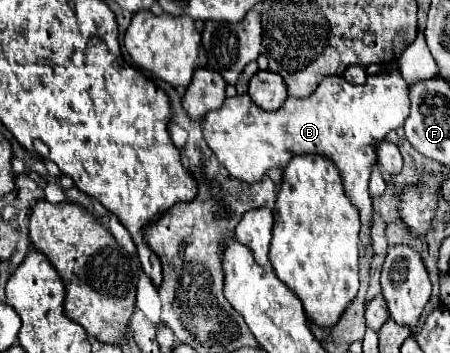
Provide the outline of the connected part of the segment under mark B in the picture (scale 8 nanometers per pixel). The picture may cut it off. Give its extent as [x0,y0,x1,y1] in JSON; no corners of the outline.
[203,71,409,251]

